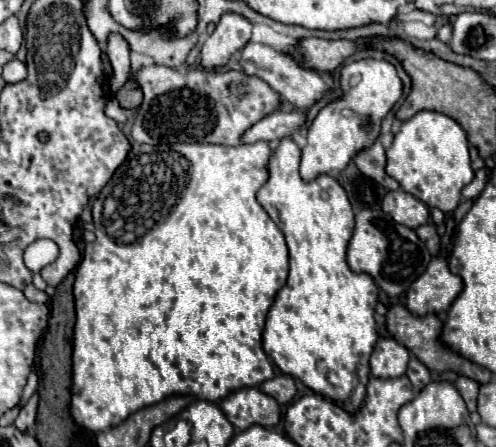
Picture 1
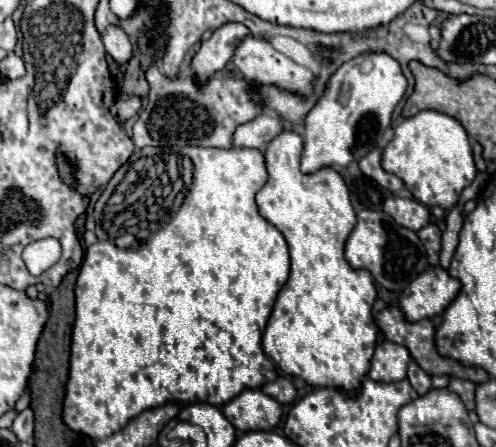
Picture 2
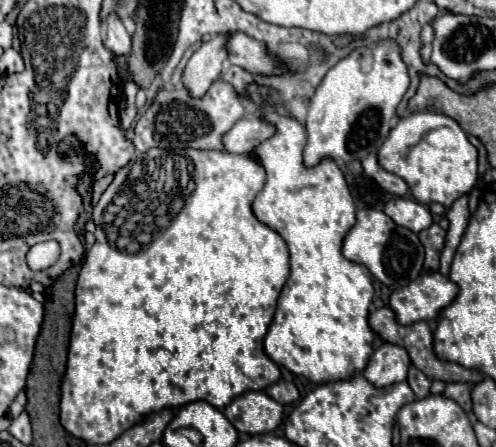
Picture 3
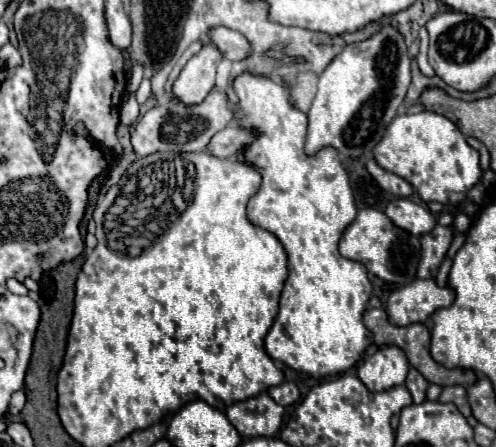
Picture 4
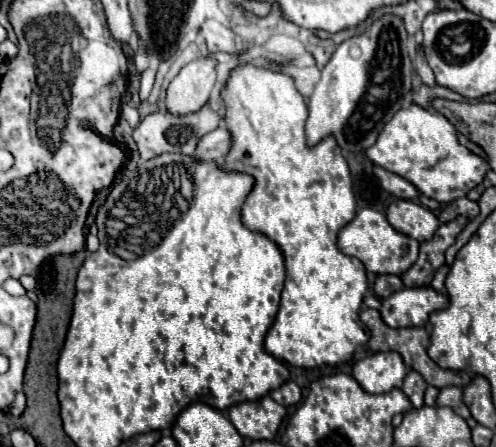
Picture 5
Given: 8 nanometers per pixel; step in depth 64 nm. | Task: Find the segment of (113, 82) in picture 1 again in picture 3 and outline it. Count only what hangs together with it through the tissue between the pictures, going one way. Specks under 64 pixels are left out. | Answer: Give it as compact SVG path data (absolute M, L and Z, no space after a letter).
M108 16L106 26L104 26L104 46L114 54L114 56L128 56L130 54L130 34L126 32L124 24L120 22L118 16Z

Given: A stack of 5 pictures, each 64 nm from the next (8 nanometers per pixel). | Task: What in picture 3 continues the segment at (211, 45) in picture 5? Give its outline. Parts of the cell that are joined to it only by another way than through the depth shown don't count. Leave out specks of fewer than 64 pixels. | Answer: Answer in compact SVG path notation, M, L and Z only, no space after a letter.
M236 32L228 38L228 60L242 70L250 74L262 74L262 76L276 76L288 72L288 66L272 56L264 42L254 40L242 32Z

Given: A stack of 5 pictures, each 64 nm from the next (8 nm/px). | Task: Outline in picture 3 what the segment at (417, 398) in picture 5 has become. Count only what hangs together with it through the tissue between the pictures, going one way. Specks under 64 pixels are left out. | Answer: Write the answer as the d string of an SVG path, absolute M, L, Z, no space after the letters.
M410 366L410 370L408 370L408 384L414 390L418 400L430 394L430 378L426 374L422 374L416 366Z

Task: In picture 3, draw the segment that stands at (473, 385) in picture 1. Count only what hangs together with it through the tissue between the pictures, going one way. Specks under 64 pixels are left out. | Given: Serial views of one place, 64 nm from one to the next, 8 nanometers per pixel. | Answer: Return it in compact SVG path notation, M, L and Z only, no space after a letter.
M450 382L450 384L446 384L444 396L452 396L452 400L456 400L466 412L472 410L472 398L470 398L470 386L468 384Z

